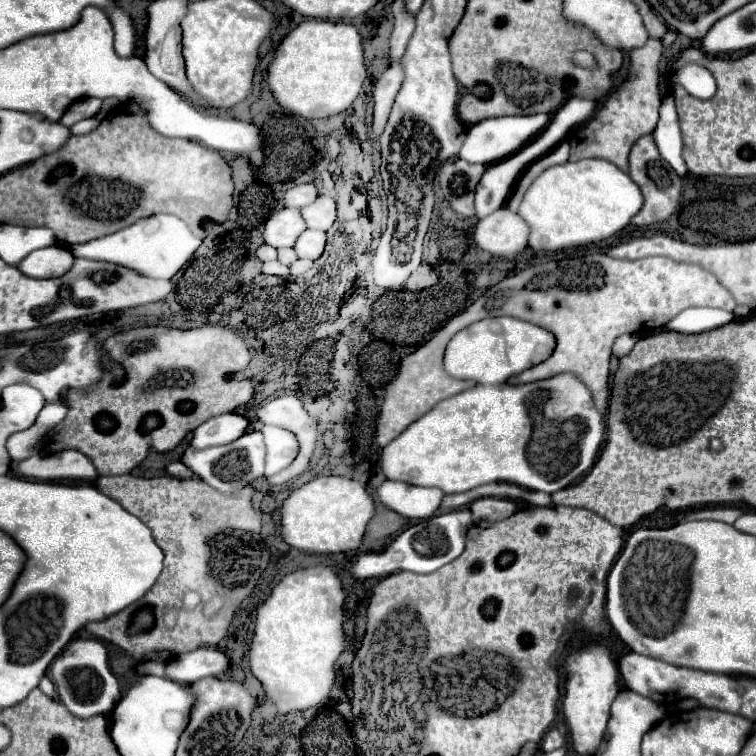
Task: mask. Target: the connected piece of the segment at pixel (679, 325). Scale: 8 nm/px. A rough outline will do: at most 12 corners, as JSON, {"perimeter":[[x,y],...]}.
{"perimeter":[[688,308],[662,330],[700,334],[734,320],[718,308]]}

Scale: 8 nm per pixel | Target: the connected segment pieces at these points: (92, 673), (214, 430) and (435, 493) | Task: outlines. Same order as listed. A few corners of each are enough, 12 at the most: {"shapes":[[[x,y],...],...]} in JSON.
{"shapes":[[[96,638],[72,640],[50,664],[78,718],[110,714],[120,686]],[[222,414],[194,430],[192,446],[224,446],[246,434],[242,414]],[[400,480],[378,488],[384,506],[402,516],[430,518],[444,492]]]}

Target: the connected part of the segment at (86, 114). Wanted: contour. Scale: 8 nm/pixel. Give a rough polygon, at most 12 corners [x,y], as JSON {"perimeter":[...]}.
{"perimeter":[[98,98],[78,100],[64,112],[60,124],[74,126],[100,110]]}

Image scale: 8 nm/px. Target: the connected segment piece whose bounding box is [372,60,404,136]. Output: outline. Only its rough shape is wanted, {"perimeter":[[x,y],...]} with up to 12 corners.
{"perimeter":[[396,60],[374,86],[374,124],[380,136],[404,82]]}

